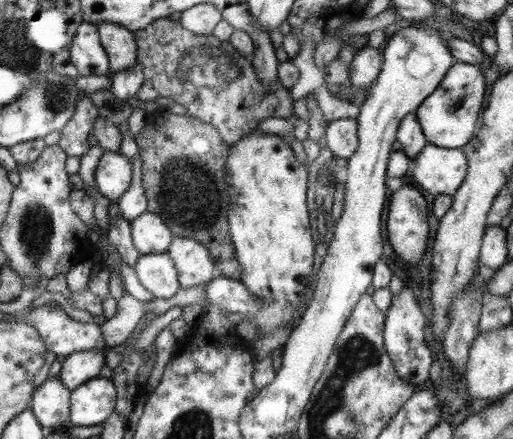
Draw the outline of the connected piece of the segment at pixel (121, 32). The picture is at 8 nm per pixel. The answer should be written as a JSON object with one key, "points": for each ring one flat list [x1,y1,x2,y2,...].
{"points":[[112,23,96,25,100,45,109,63,112,74,130,69,136,63,136,45,132,32]]}

